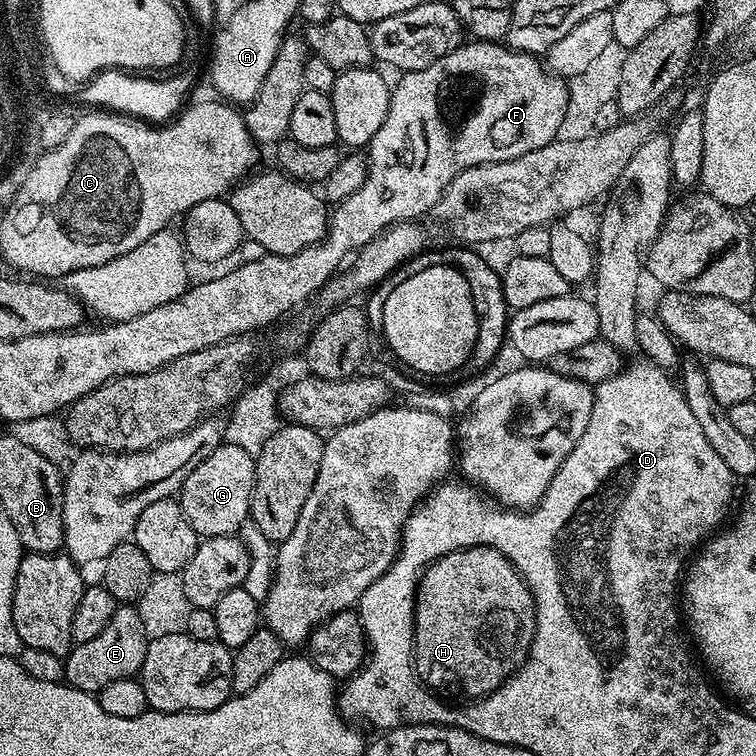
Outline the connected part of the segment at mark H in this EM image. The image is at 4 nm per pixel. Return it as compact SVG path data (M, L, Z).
M462 548L453 550L450 554L438 558L433 564L428 565L420 575L420 584L416 588L414 626L416 627L414 663L420 683L440 694L449 692L452 696L468 694L470 698L479 698L481 696L488 696L498 686L505 684L524 665L524 660L528 656L528 651L534 638L534 630L536 629L536 603L532 597L532 592L528 589L527 582L520 576L520 571L498 550L493 548Z

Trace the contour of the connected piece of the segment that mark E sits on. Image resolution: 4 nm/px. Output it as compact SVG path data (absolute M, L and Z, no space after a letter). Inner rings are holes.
M117 607L114 618L110 618L106 630L102 630L98 638L90 638L90 642L76 644L68 653L64 662L64 680L74 688L98 694L102 686L110 686L110 682L118 682L118 678L133 678L144 665L149 639L138 608Z

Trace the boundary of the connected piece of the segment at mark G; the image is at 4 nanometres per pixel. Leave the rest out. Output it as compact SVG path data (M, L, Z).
M229 442L220 444L206 462L198 462L178 493L186 522L194 526L197 537L237 535L250 520L255 481L256 456Z

